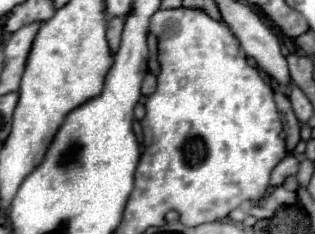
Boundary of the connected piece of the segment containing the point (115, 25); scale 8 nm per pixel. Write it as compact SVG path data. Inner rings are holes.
M114 16L114 18L108 22L108 32L106 32L106 38L108 38L108 42L110 42L112 52L116 52L116 50L118 50L118 46L120 46L122 26L124 26L124 18L118 18L118 16Z

